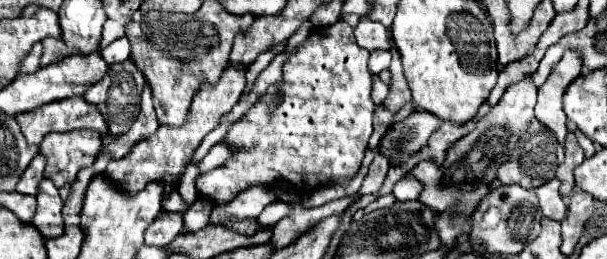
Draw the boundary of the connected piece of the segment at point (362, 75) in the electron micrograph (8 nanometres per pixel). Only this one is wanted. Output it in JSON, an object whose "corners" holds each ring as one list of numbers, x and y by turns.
{"corners":[[339,20,333,26,315,28,311,38,303,42,291,54,291,58,283,66,283,82,277,86,281,96,275,96,275,86,259,100,255,108,251,108,245,118,241,118,227,132,225,140,239,148,239,154,231,158,227,164,201,174,197,178,197,192,215,204,225,204,233,200,239,192,263,184,275,186,277,182,287,182,289,188,301,192,315,190,319,186,335,184,341,176,355,176,359,164,363,160,363,152,367,148,367,140,373,132,373,114,375,102,371,100,373,90,373,74,369,72,369,52,359,48,353,36,353,28]]}

